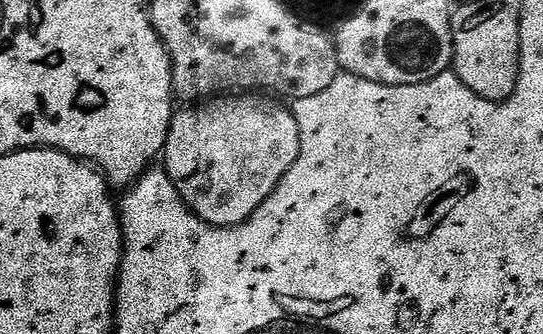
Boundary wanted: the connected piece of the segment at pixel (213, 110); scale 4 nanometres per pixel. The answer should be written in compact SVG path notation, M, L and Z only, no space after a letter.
M254 93L222 95L173 114L164 144L162 168L194 213L214 227L229 229L250 219L270 199L286 173L294 167L299 151L300 132L289 106Z

